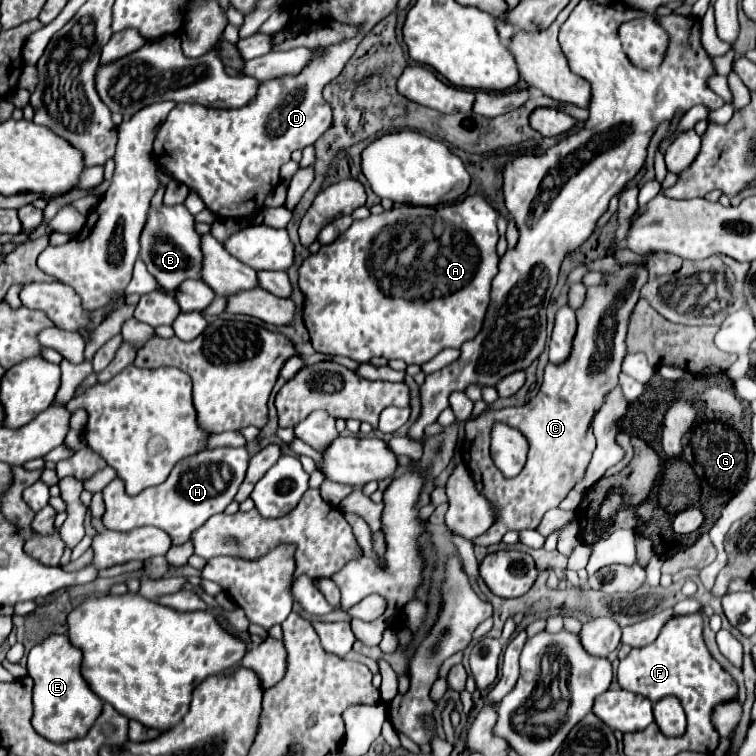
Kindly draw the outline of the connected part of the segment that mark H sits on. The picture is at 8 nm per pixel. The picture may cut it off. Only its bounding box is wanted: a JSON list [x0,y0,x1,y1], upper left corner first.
[102,448,248,546]

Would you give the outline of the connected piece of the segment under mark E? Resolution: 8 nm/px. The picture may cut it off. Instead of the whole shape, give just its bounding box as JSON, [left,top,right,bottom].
[28,634,102,744]

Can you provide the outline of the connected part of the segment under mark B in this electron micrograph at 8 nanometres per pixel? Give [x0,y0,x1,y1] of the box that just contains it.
[140,204,202,292]

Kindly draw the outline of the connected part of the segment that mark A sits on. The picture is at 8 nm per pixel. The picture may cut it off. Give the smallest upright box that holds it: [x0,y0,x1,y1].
[300,196,498,364]

